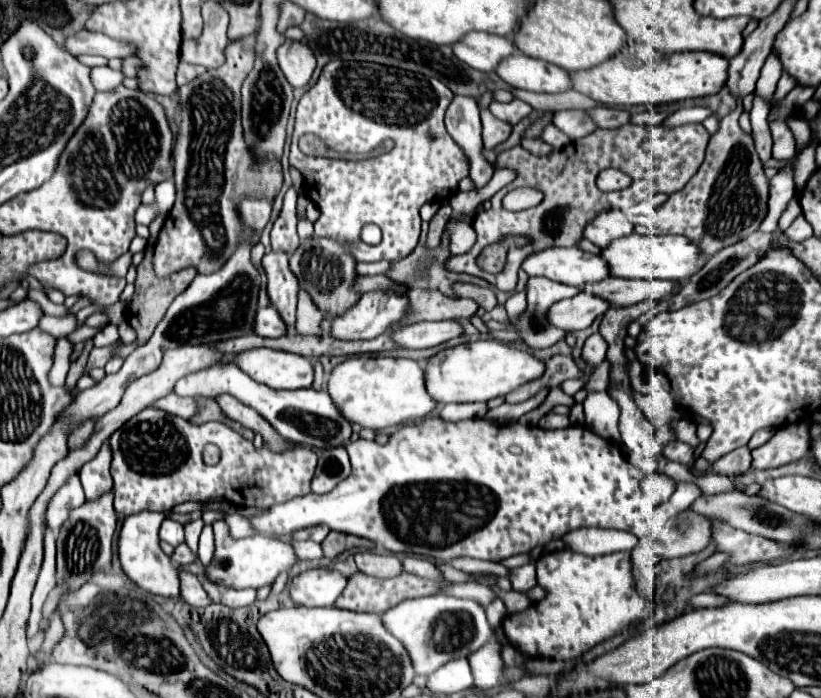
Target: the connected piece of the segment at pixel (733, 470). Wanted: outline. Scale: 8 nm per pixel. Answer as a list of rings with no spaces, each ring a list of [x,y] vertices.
[[[738,447],[736,451],[730,451],[728,455],[720,457],[716,463],[710,465],[710,471],[714,475],[724,475],[724,477],[744,477],[750,469],[750,449],[748,447]]]

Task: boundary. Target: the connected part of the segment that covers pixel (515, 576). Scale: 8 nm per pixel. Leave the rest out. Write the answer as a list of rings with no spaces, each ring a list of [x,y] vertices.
[[[534,563],[512,569],[510,571],[510,583],[512,583],[514,591],[526,591],[528,587],[534,587],[536,585],[536,567],[534,567]]]

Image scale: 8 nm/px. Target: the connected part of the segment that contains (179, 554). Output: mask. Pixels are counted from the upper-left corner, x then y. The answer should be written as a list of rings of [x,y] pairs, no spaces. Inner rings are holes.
[[[182,543],[182,545],[178,545],[176,549],[174,549],[174,555],[172,555],[172,561],[176,563],[176,565],[190,565],[190,563],[194,563],[194,555],[192,555],[192,551],[188,549],[188,545],[186,543]]]

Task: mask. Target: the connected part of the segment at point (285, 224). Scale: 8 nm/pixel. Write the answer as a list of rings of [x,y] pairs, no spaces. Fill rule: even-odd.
[[[290,187],[284,195],[282,211],[280,211],[278,219],[274,221],[274,227],[272,227],[272,233],[270,233],[274,251],[292,253],[300,245],[298,233],[296,233],[296,223],[298,223],[298,219],[296,219],[296,197],[298,195],[296,195],[294,187]]]

